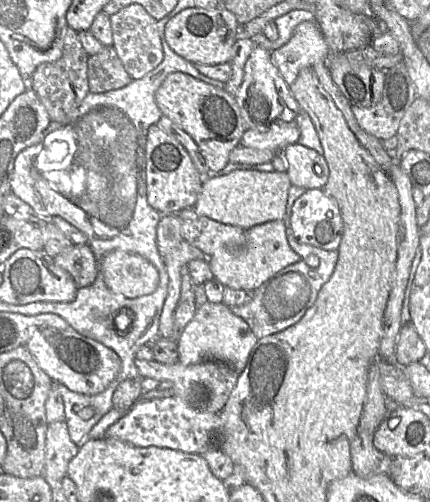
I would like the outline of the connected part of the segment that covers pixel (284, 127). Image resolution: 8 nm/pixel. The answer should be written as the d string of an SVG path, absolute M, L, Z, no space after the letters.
M297 121L273 123L266 132L245 130L241 144L256 150L271 150L281 153L287 146L298 142L300 128Z

